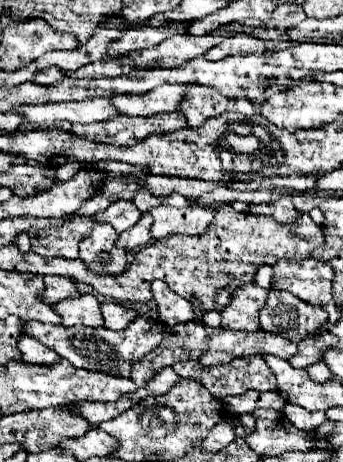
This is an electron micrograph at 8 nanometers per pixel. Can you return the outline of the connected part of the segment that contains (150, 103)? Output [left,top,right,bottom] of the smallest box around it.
[111,85,183,115]

